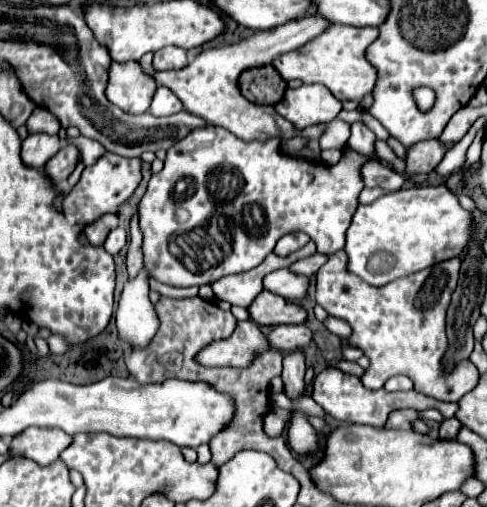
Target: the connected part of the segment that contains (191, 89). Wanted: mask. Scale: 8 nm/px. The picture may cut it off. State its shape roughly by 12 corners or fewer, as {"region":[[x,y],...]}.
{"region":[[319,18],[257,30],[203,50],[181,70],[149,70],[187,112],[241,140],[305,136],[239,76],[329,26]]}

